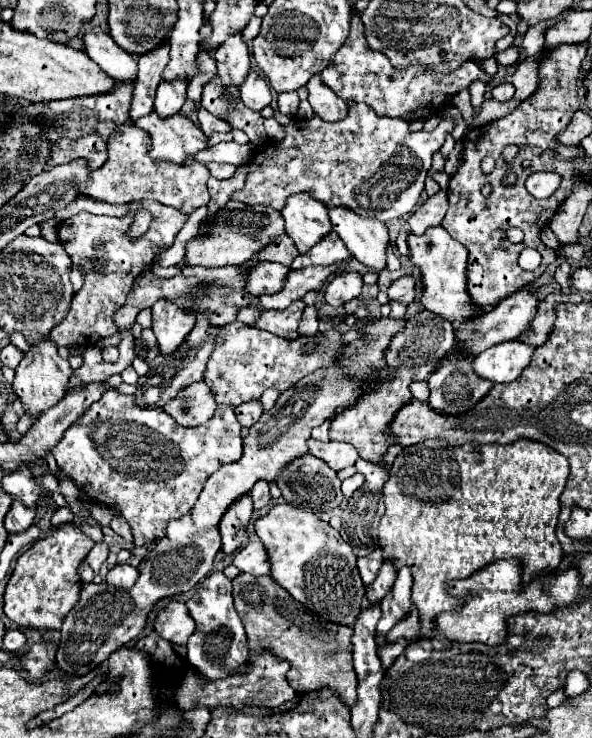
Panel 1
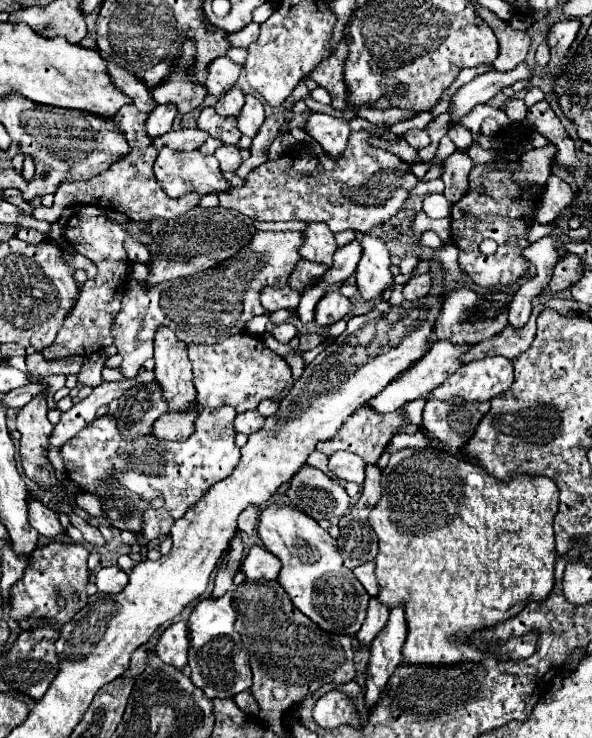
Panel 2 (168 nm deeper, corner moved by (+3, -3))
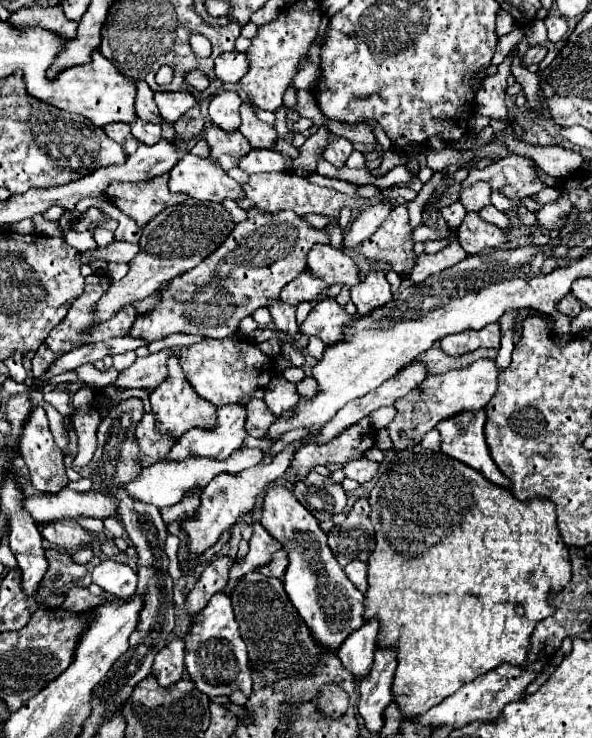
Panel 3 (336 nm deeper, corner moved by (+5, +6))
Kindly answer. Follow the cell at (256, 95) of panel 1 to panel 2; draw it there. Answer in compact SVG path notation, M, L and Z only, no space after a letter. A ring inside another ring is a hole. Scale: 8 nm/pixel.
M246 95L246 103L244 103L244 107L240 111L240 117L238 117L238 129L244 135L254 137L264 119L266 119L266 113L264 113L262 101L256 99L254 95Z

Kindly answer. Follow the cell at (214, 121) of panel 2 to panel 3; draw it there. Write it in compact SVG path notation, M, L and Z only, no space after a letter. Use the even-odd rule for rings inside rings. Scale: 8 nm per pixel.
M208 126L204 132L204 140L210 146L210 160L218 162L218 166L228 172L230 168L238 166L240 158L246 156L252 148L248 146L246 138L240 132L224 132L216 126Z

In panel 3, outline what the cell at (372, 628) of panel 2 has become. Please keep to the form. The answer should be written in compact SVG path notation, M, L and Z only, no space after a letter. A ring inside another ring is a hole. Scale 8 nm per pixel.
M370 620L354 634L350 634L336 654L342 666L346 666L346 670L350 670L350 674L356 680L366 678L372 668L376 652L376 634L378 634L378 622Z

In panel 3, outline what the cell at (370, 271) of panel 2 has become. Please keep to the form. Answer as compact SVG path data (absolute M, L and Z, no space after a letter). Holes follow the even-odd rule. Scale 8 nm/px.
M370 272L366 280L350 290L352 302L358 308L358 314L366 316L376 308L382 308L390 302L390 284L382 272Z

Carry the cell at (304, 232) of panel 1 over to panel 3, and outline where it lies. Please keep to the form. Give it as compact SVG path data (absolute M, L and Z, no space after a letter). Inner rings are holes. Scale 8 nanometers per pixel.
M314 246L308 254L308 270L312 270L316 278L322 278L328 286L342 284L350 290L360 282L354 260L344 256L342 250L334 250L332 246Z

